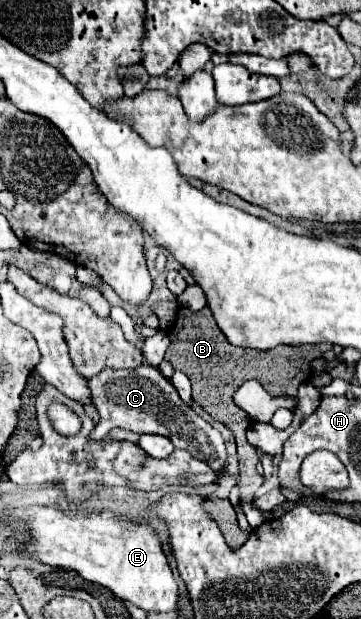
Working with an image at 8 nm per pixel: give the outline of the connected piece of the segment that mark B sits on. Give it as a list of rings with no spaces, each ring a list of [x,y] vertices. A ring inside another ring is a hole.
[[[179,308],[177,312],[177,322],[169,330],[169,348],[165,354],[165,360],[171,362],[171,366],[183,374],[189,376],[193,384],[193,400],[211,414],[217,422],[225,424],[237,442],[237,454],[239,454],[239,478],[237,486],[241,488],[241,498],[247,500],[249,504],[253,502],[255,490],[261,486],[263,476],[255,470],[259,456],[257,450],[251,448],[251,444],[245,438],[245,432],[251,424],[251,418],[233,404],[233,392],[249,378],[259,378],[259,382],[265,386],[265,390],[273,396],[279,394],[289,394],[295,396],[297,388],[311,378],[311,362],[317,356],[323,356],[325,350],[331,346],[279,346],[273,350],[245,350],[245,348],[235,348],[227,342],[225,334],[219,330],[215,324],[211,310],[203,308],[199,312],[193,312],[189,308]]]

